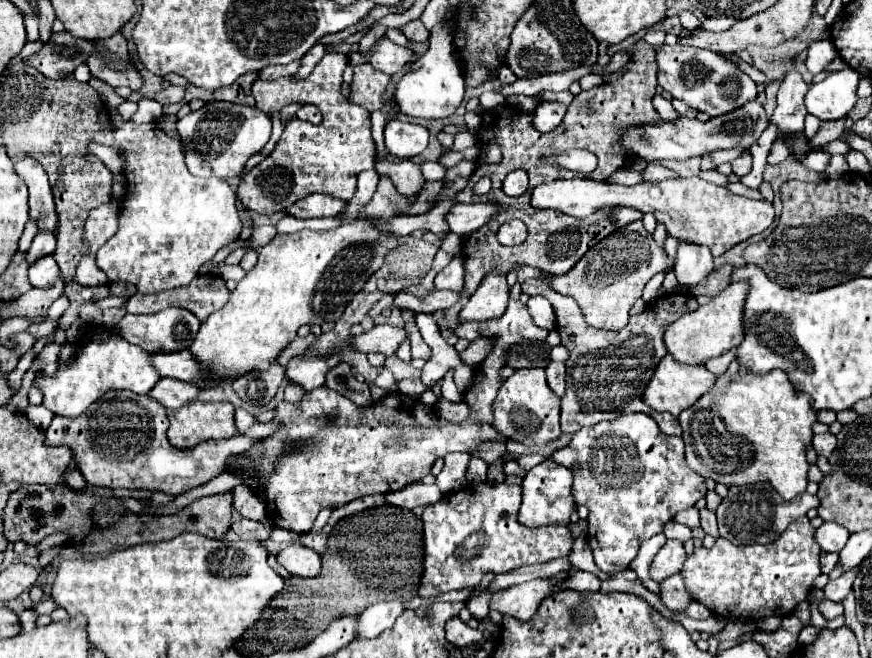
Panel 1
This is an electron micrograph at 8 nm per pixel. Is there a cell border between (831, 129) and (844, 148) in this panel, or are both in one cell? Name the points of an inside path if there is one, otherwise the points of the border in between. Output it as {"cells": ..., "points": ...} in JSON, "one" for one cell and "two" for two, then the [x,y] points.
{"cells":"two","points":[[810,147],[825,147],[826,145],[828,145],[828,143],[840,138]]}

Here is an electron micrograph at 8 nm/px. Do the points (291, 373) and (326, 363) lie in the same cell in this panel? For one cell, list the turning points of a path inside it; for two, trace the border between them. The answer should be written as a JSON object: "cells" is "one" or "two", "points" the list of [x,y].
{"cells":"one","points":[[308,372]]}

